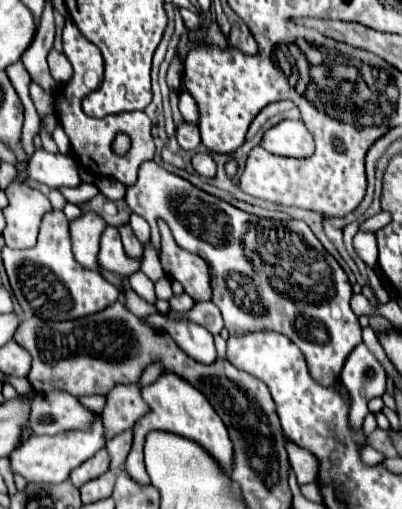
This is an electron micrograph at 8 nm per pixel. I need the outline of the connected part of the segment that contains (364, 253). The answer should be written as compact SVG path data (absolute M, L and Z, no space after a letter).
M358 232L354 238L354 248L356 254L370 266L374 268L378 262L378 246L376 246L376 234L374 232Z

